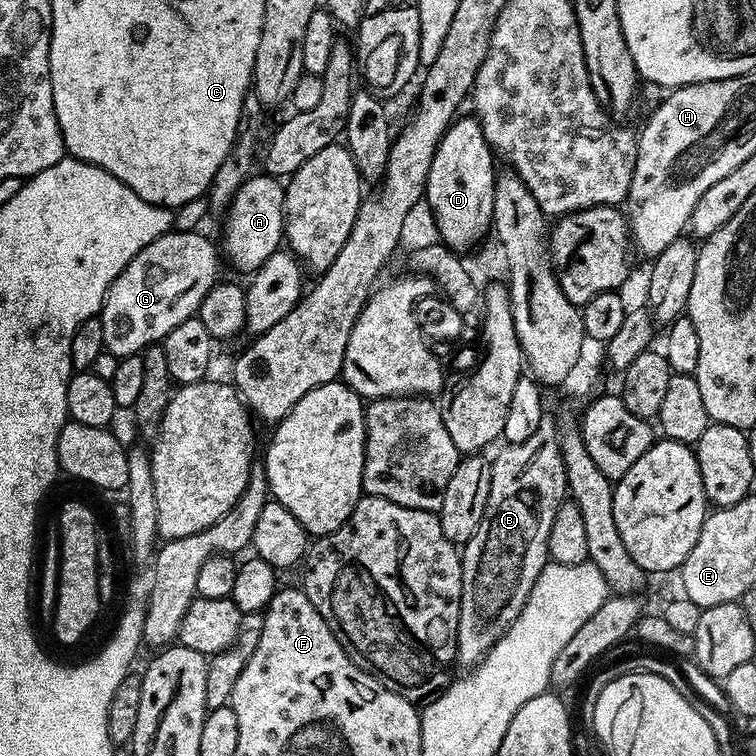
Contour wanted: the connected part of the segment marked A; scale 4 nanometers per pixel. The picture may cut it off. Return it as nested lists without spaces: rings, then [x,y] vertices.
[[[252,174],[247,181],[245,181],[244,185],[237,191],[236,196],[233,198],[232,203],[229,205],[226,211],[226,215],[223,217],[224,221],[224,248],[222,244],[222,252],[225,257],[228,256],[232,259],[232,264],[236,268],[241,268],[245,274],[251,274],[256,271],[257,268],[262,266],[262,262],[266,262],[266,258],[270,258],[270,254],[274,254],[282,244],[284,240],[284,189],[285,185],[281,183],[279,179],[275,176],[267,175],[267,174]]]

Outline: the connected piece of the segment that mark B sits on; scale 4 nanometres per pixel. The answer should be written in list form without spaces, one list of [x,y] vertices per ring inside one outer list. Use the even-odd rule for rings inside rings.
[[[545,418],[538,430],[530,434],[530,438],[517,444],[508,444],[494,456],[486,514],[478,530],[474,530],[474,538],[470,538],[470,542],[462,548],[462,606],[456,635],[457,665],[479,664],[498,642],[498,638],[504,636],[514,618],[518,618],[538,574],[549,563],[550,525],[554,523],[554,514],[565,503],[567,491],[566,470],[556,443],[556,426],[551,419]]]

